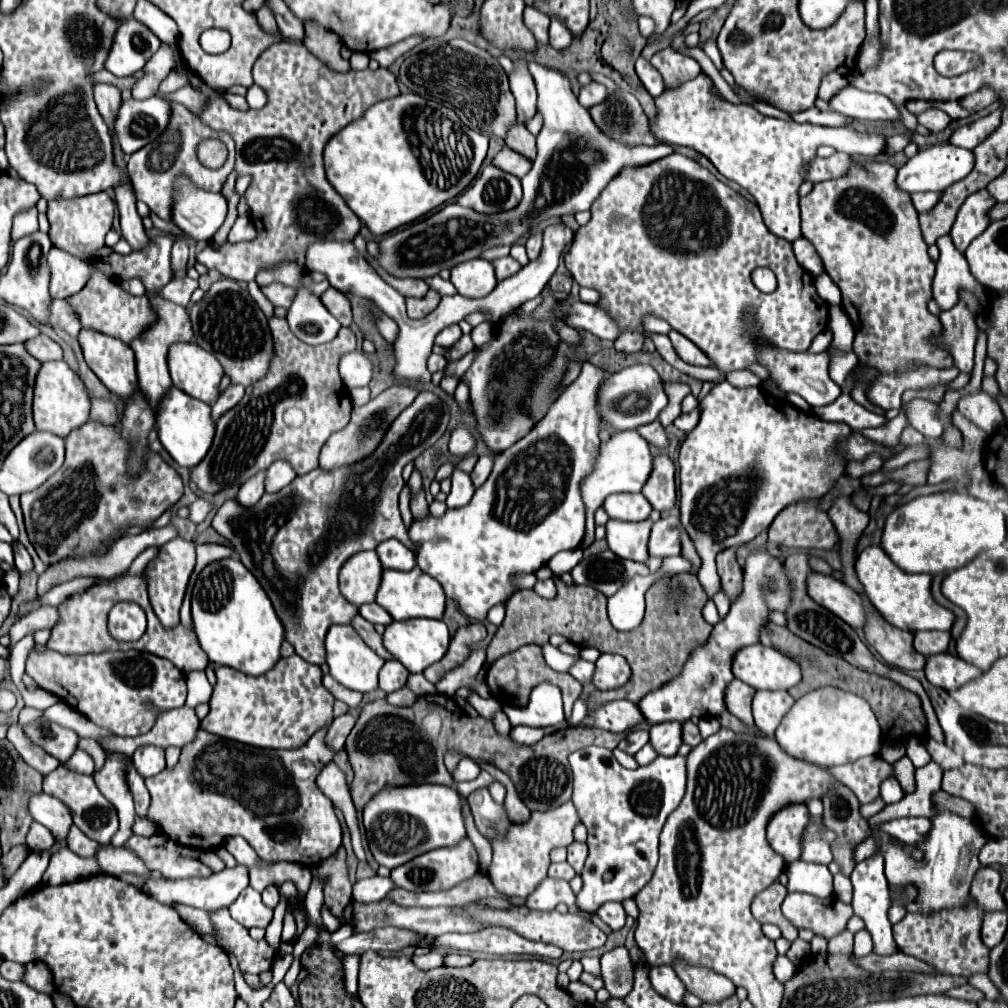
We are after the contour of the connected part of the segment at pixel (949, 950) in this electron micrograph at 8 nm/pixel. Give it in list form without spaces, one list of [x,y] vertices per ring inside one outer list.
[[[974,902],[962,910],[944,910],[932,916],[906,914],[904,920],[894,924],[894,940],[904,954],[940,968],[942,974],[970,978],[972,974],[988,972],[990,950],[984,948],[980,940],[980,916],[984,916],[984,912]]]

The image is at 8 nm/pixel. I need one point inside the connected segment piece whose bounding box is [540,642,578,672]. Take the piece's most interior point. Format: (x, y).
(554, 658)

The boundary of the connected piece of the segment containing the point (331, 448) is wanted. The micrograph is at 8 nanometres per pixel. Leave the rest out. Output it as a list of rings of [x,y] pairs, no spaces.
[[[396,384],[392,388],[388,388],[386,392],[382,392],[380,396],[376,396],[374,400],[370,400],[368,404],[360,406],[360,408],[354,408],[352,410],[352,420],[350,424],[332,434],[322,452],[320,452],[320,468],[324,470],[332,470],[336,466],[342,466],[342,464],[354,464],[356,460],[362,460],[364,456],[372,454],[376,450],[376,446],[380,444],[380,440],[384,438],[384,432],[388,430],[388,426],[392,424],[392,420],[396,420],[396,416],[408,406],[412,404],[412,400],[418,396],[418,390],[416,388],[408,388],[404,384]]]

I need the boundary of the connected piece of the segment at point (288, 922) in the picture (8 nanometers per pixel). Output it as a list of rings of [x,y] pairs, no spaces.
[[[286,912],[284,917],[281,937],[283,942],[287,942],[291,944],[294,944],[298,939],[297,926],[294,916],[288,912]]]

